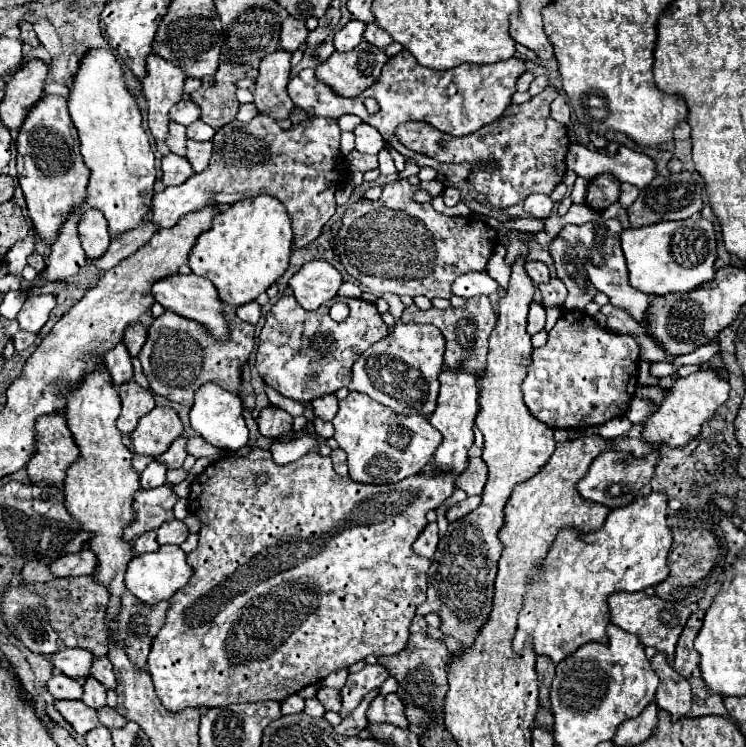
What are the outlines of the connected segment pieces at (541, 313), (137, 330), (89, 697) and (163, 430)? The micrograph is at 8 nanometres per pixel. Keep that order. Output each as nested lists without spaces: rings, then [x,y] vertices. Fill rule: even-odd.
[[[538,302],[530,304],[530,314],[528,314],[528,334],[536,334],[544,328],[546,322],[546,308]]]
[[[134,324],[134,326],[130,326],[130,330],[126,330],[124,344],[126,344],[126,348],[128,348],[128,352],[130,352],[132,358],[138,356],[138,352],[140,352],[140,348],[142,348],[144,342],[146,342],[146,330],[144,330],[144,326]]]
[[[88,676],[82,678],[82,688],[84,688],[82,702],[86,702],[90,708],[100,708],[106,704],[106,688],[102,686],[102,682]]]
[[[162,406],[154,408],[148,412],[136,426],[132,438],[132,446],[136,454],[148,454],[148,456],[158,456],[162,454],[174,438],[182,436],[182,420],[176,410]]]

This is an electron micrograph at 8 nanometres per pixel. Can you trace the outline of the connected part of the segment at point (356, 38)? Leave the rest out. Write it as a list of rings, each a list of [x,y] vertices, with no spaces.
[[[350,20],[346,26],[342,26],[334,36],[334,46],[338,52],[350,52],[362,42],[362,34],[366,30],[366,24],[360,20]]]

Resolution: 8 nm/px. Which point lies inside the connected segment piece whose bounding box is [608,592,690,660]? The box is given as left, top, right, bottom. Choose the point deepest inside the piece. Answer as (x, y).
(657, 623)

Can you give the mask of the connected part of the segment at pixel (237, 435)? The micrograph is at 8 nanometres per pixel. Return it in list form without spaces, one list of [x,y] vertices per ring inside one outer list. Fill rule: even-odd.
[[[210,382],[196,390],[194,406],[190,410],[190,424],[196,430],[196,434],[200,434],[208,444],[220,450],[234,452],[248,444],[248,428],[246,428],[242,410],[244,406],[242,406],[240,396],[234,396],[228,390],[224,390],[222,386],[218,386],[216,382]]]

